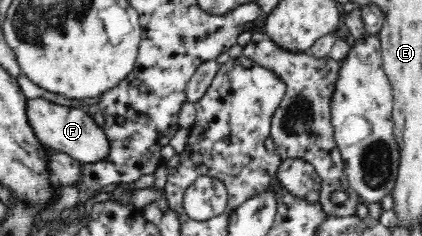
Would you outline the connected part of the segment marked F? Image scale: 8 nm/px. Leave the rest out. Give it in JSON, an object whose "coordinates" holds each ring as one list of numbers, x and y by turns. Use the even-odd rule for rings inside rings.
{"coordinates":[[40,98,28,101,27,115,33,131,47,147,66,153,83,163,99,163,103,159,109,159,109,136,85,111]]}

